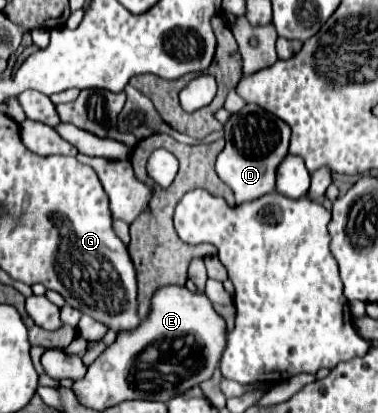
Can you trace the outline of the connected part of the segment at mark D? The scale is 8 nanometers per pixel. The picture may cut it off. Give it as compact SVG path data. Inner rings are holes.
M245 105L239 113L229 117L225 123L225 147L217 157L215 169L217 175L233 189L237 203L275 191L275 169L287 155L289 137L289 125L259 105Z

